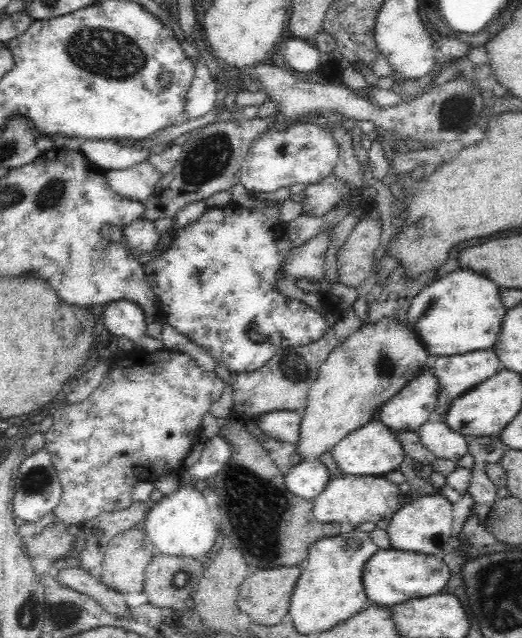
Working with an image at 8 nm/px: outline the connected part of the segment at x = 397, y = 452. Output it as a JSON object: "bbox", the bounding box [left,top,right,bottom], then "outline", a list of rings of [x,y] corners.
{"bbox":[331,419,405,477],"outline":[[[374,419],[350,432],[331,450],[337,468],[343,475],[381,477],[397,471],[403,462],[405,451],[394,432],[379,419]]]}

